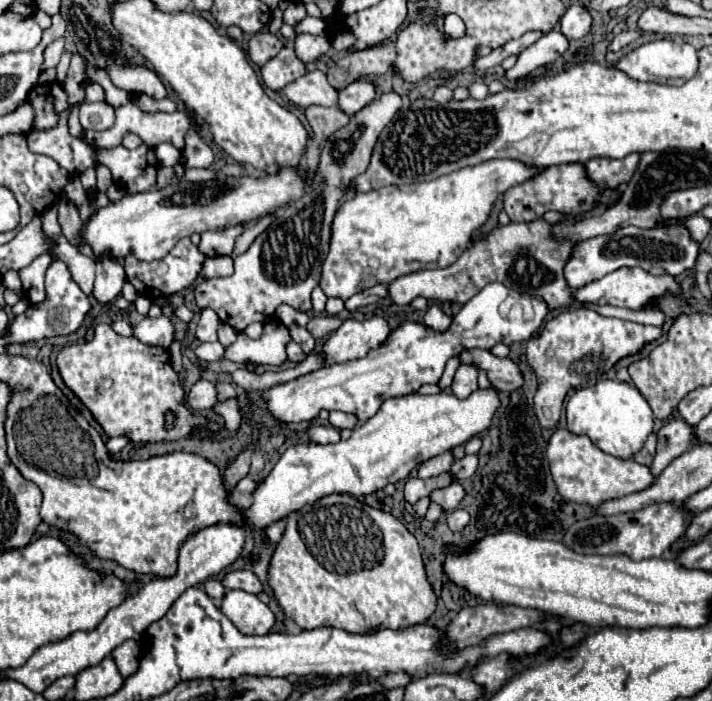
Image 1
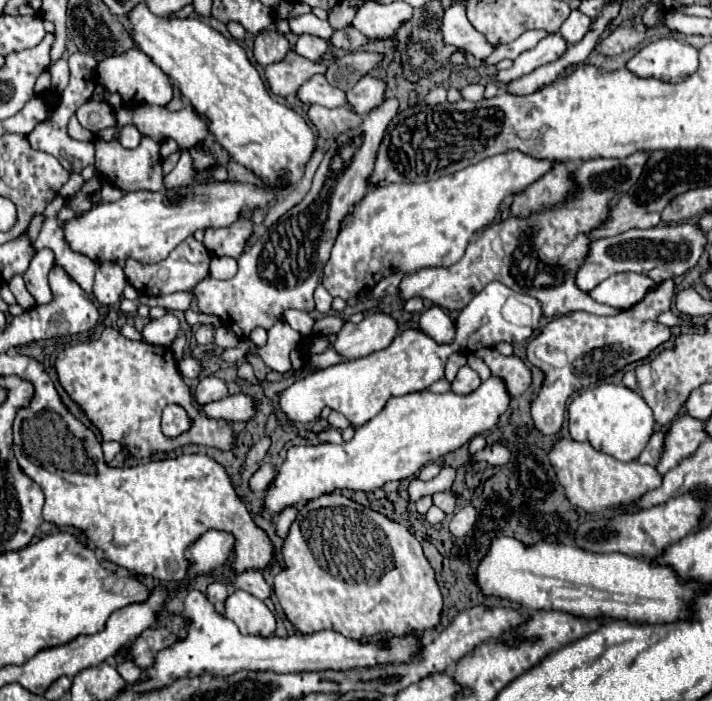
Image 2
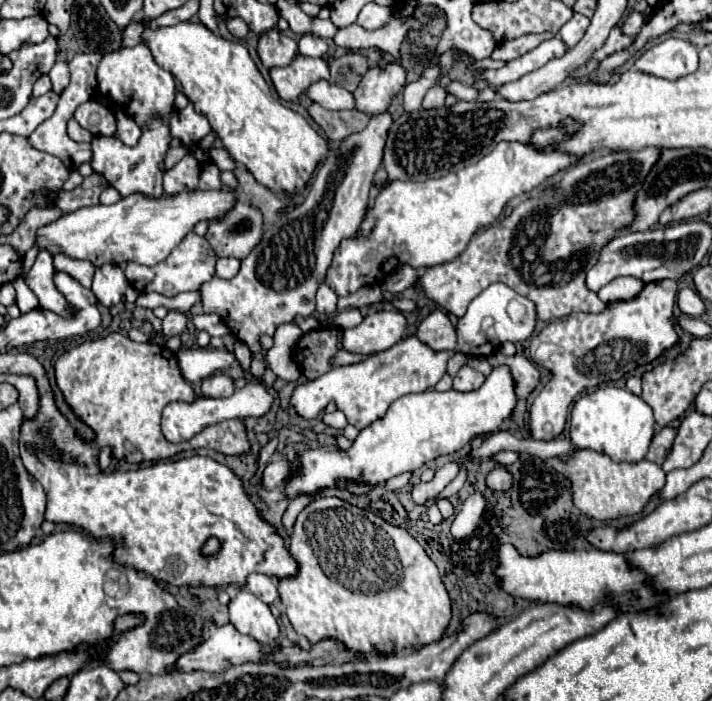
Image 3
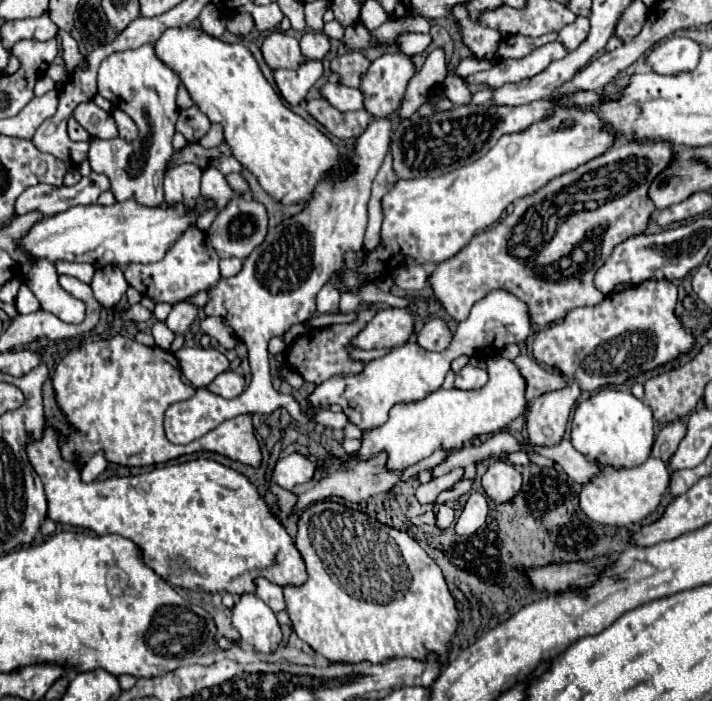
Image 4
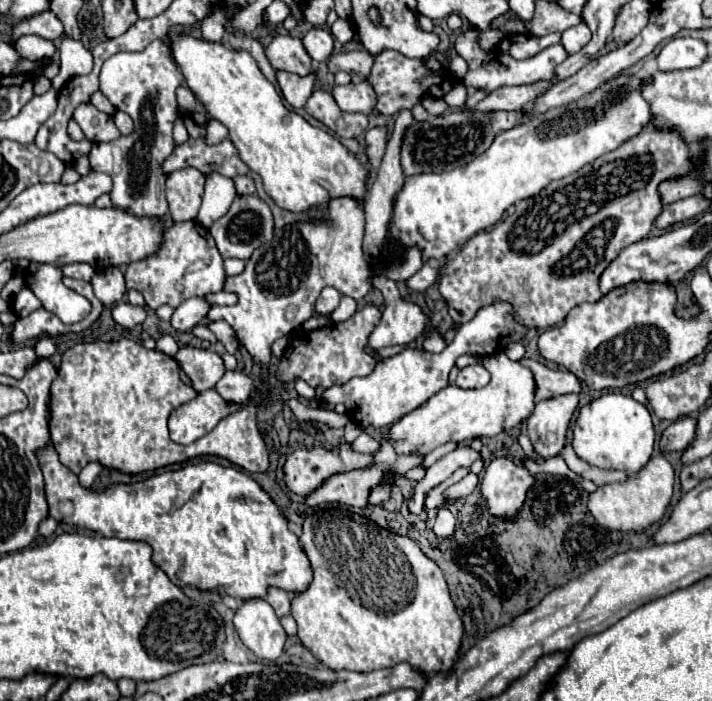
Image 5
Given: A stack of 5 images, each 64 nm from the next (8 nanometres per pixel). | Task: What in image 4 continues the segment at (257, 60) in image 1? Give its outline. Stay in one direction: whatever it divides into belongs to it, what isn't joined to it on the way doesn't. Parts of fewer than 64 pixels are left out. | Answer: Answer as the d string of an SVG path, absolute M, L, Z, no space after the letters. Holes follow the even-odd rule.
M274 30L272 36L264 38L260 50L262 50L266 64L272 70L278 70L278 68L292 68L294 70L296 66L300 66L300 62L306 60L300 52L298 40L292 36L286 36L284 32L278 32L278 30Z

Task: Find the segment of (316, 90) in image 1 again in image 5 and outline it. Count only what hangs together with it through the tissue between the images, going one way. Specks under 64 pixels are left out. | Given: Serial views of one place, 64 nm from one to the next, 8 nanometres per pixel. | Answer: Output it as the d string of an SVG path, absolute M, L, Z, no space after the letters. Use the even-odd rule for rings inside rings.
M368 82L360 84L346 84L346 86L334 86L332 88L332 98L344 112L362 112L362 114L372 114L372 86Z

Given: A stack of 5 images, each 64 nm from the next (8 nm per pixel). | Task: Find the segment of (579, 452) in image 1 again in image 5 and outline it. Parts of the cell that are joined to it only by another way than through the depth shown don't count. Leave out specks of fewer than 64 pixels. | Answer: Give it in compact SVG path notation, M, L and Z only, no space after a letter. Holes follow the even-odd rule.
M652 456L646 466L642 466L636 474L630 474L626 482L614 482L598 486L598 490L588 494L586 506L590 514L600 522L600 526L618 530L618 532L638 532L658 522L672 498L674 490L674 470L664 456Z

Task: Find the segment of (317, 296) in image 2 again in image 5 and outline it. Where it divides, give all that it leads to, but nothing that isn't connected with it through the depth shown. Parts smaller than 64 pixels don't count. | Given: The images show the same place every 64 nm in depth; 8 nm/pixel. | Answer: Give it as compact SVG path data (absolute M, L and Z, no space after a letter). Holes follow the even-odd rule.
M326 286L326 288L320 292L318 300L316 300L316 312L318 312L318 314L332 314L334 308L338 306L340 298L342 298L342 294L340 294L336 288Z

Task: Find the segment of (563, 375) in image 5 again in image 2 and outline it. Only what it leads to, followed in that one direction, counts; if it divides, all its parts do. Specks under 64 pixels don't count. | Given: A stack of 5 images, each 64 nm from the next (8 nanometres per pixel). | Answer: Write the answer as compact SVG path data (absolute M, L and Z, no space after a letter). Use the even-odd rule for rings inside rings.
M480 348L474 356L482 358L490 368L492 376L502 378L510 396L520 396L530 386L530 370L528 366L516 356L502 356L494 348Z

